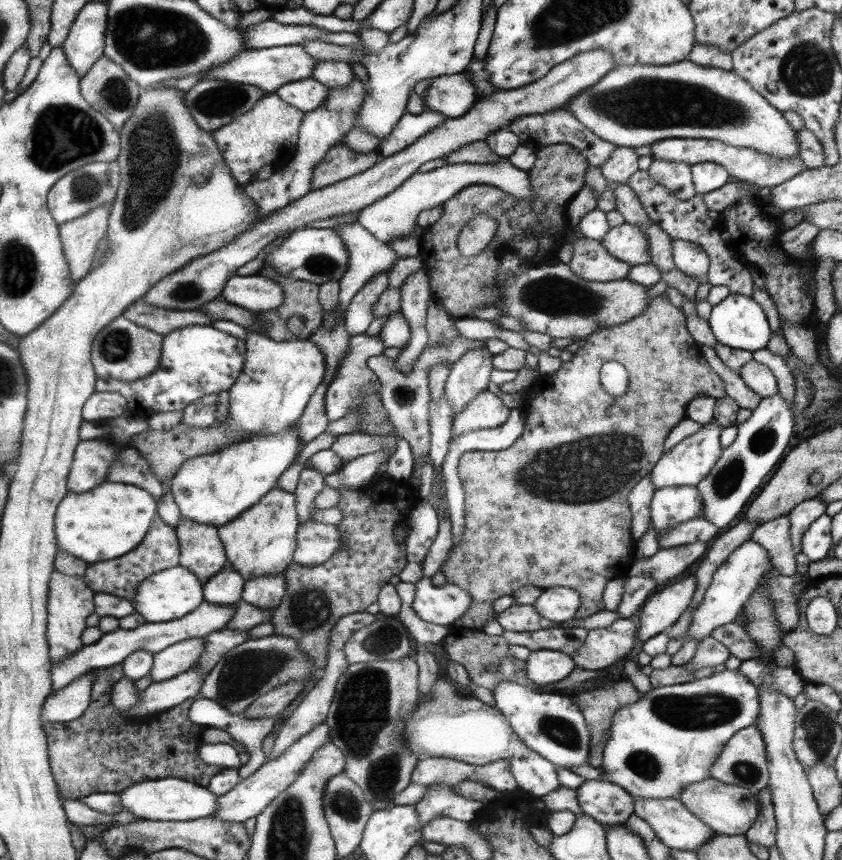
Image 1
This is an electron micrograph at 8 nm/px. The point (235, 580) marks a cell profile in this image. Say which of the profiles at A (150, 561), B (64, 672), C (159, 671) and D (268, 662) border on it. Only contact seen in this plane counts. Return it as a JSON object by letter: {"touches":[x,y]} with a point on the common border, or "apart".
{"A":"apart","B":{"touches":[219,604]},"C":"apart","D":"apart"}

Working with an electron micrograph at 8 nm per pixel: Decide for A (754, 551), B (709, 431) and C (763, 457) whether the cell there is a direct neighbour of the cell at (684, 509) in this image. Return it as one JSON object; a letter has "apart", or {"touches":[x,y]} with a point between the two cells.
{"A":"apart","B":{"touches":[675,486]},"C":{"touches":[700,500]}}

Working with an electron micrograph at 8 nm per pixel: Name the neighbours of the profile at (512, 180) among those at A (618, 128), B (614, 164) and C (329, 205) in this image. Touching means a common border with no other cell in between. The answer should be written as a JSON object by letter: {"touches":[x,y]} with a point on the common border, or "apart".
{"A":"apart","B":"apart","C":{"touches":[388,192]}}

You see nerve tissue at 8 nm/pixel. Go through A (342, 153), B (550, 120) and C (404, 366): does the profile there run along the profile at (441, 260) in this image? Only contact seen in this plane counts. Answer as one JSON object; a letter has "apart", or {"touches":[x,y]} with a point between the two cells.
{"A":"apart","B":{"touches":[569,145]},"C":{"touches":[427,283]}}

